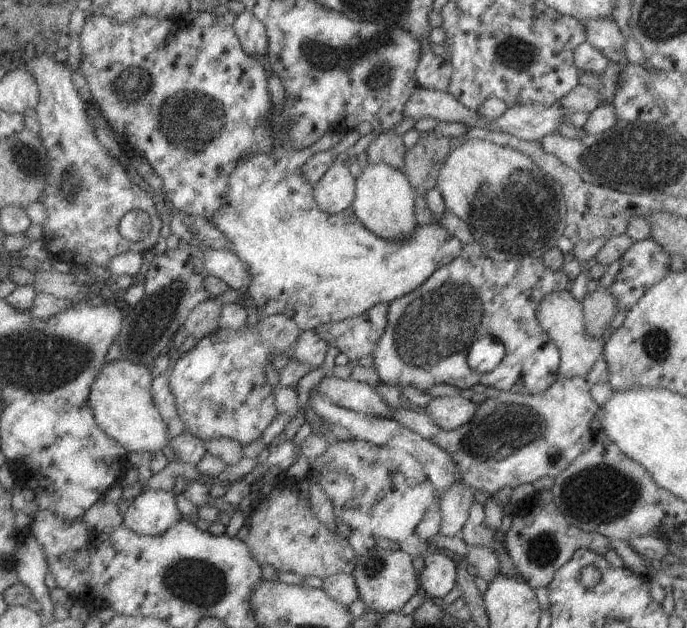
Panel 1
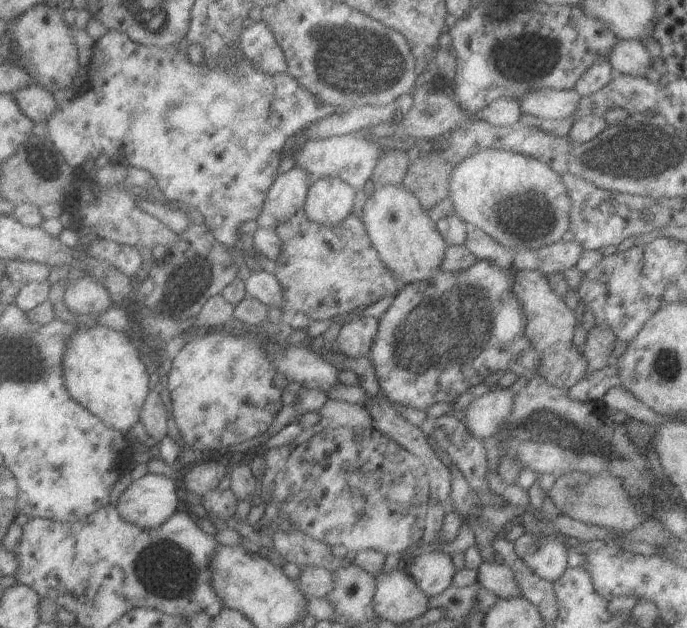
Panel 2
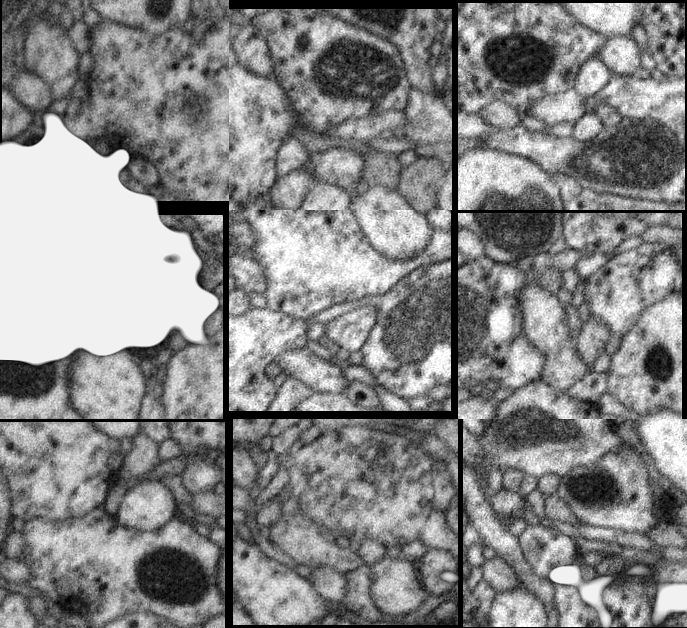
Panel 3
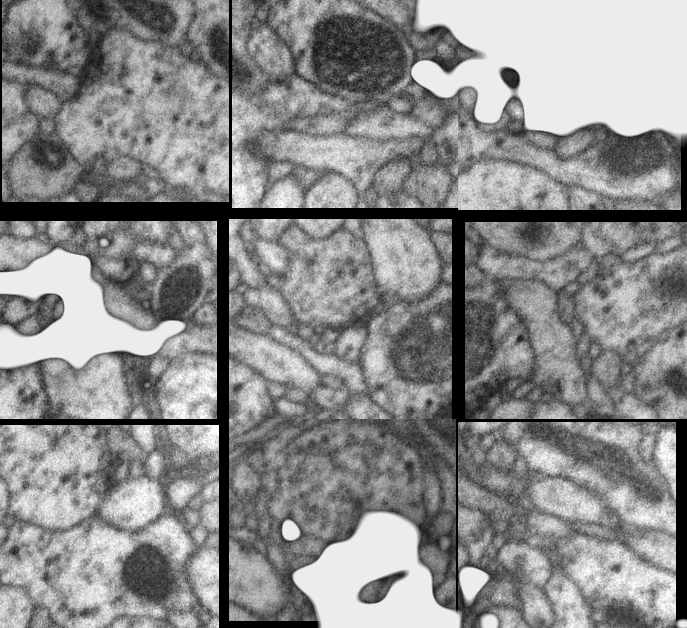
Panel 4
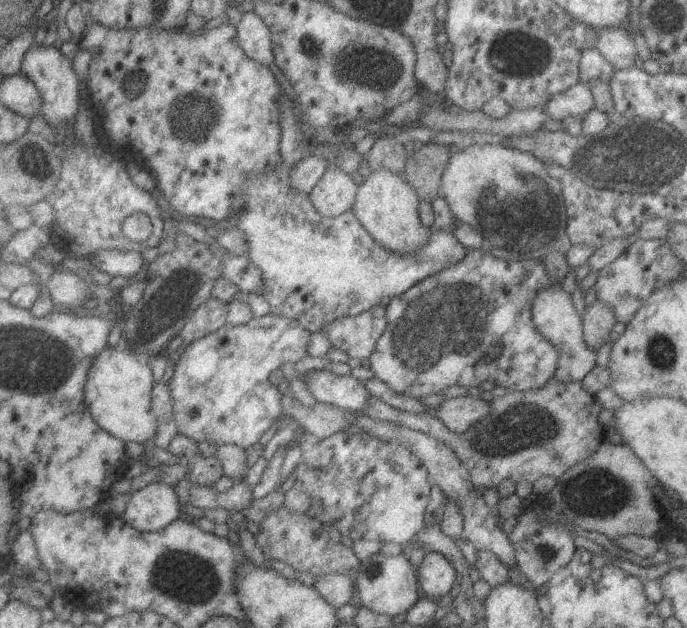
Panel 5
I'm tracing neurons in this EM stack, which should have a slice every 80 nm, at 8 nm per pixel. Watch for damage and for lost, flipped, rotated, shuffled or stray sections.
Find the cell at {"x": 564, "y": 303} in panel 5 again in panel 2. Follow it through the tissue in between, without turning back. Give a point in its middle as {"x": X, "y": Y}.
{"x": 550, "y": 324}

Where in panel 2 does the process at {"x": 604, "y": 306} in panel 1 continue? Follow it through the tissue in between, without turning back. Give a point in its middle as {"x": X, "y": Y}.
{"x": 599, "y": 345}

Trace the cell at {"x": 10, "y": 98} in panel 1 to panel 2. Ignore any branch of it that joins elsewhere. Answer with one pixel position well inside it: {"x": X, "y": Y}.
{"x": 38, "y": 103}

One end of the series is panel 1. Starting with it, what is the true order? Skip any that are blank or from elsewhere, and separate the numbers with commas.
1, 5, 3, 2, 4

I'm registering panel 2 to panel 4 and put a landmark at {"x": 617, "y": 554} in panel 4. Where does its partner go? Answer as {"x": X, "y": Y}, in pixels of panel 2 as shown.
{"x": 628, "y": 552}

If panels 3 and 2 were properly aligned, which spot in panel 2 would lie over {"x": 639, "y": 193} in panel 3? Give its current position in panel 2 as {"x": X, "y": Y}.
{"x": 642, "y": 190}

